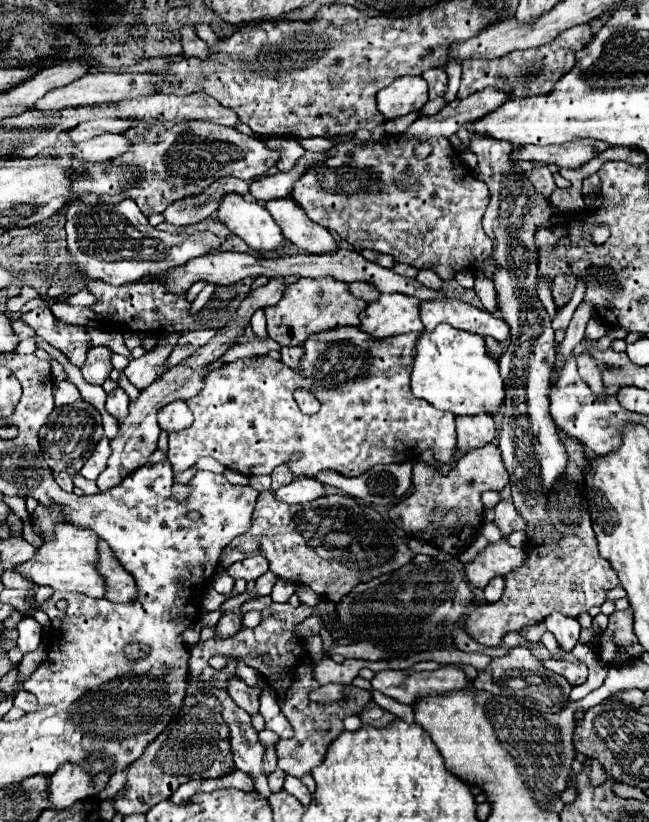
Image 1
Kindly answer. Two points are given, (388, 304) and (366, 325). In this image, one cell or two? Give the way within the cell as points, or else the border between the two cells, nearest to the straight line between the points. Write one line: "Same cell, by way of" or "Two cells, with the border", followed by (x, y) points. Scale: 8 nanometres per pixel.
Same cell, by way of (387, 314)

